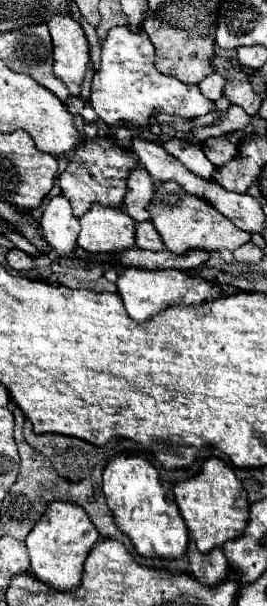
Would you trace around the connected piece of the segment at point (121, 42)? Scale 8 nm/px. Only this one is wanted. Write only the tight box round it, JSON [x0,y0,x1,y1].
[90,26,214,149]

